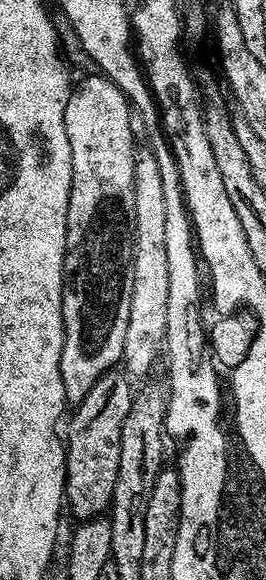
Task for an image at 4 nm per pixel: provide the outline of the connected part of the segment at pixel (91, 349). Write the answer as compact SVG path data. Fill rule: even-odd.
M105 76L97 77L86 78L71 89L68 108L64 112L72 152L72 184L66 221L66 265L62 276L62 319L66 339L60 356L60 376L64 380L64 396L70 404L82 402L92 384L121 363L124 332L128 332L128 308L132 304L132 106L116 83Z

